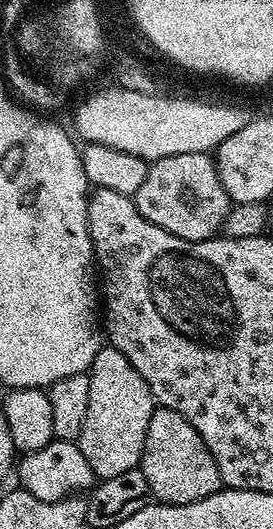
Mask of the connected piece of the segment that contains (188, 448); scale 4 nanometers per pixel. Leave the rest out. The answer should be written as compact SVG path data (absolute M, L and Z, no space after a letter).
M156 407L149 419L149 431L145 431L145 447L139 468L149 483L152 498L165 505L197 503L197 499L213 495L223 485L217 463L213 455L209 455L205 439L193 431L193 423L189 423L185 415L162 407Z

